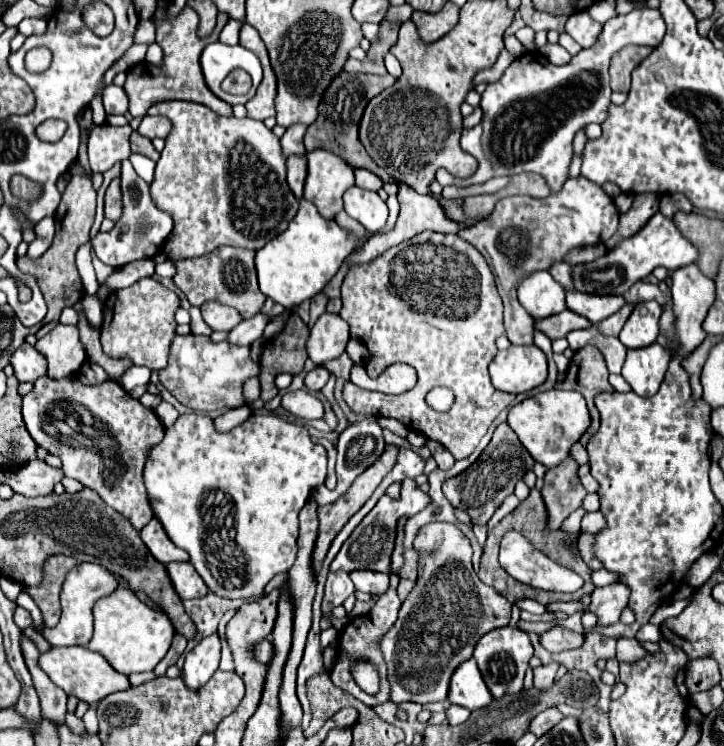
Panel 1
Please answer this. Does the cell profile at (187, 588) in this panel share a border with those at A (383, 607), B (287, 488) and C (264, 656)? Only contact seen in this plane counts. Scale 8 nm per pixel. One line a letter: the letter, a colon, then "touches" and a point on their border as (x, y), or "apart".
A: apart
B: touches (199, 575)
C: apart

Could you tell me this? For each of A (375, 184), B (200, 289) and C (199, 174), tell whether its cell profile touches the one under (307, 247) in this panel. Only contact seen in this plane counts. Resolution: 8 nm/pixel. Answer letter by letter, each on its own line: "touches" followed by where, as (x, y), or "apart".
A: apart
B: touches (257, 277)
C: touches (283, 230)

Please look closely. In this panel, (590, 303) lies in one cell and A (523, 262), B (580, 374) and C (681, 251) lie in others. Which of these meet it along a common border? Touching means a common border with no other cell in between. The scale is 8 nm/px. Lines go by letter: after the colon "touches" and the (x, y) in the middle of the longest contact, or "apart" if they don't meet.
A: apart
B: apart
C: touches (595, 294)

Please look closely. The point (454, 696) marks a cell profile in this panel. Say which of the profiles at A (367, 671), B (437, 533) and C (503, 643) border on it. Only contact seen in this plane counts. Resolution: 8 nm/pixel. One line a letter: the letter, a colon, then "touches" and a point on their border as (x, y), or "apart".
A: apart
B: touches (452, 673)
C: touches (482, 677)

